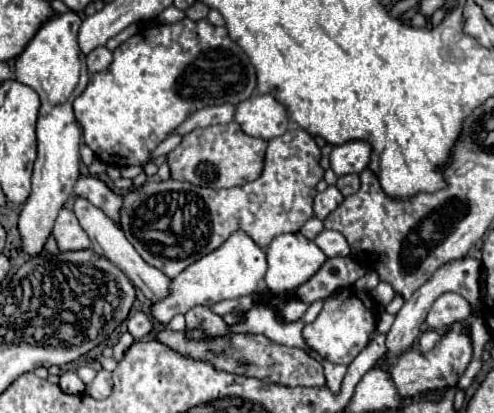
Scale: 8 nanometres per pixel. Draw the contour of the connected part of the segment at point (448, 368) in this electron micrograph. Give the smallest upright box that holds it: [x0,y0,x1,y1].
[382,323,472,397]

